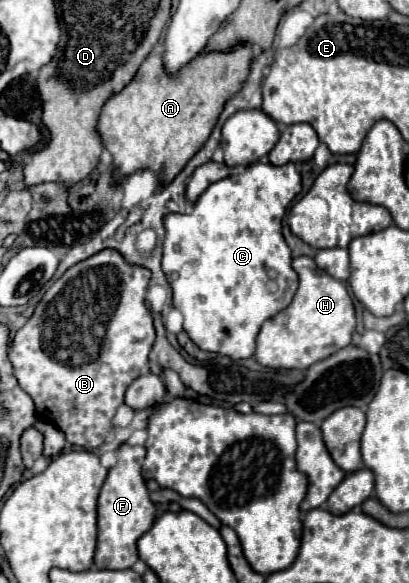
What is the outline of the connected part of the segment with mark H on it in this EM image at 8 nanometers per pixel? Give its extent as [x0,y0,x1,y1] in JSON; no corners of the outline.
[255,256,355,370]

